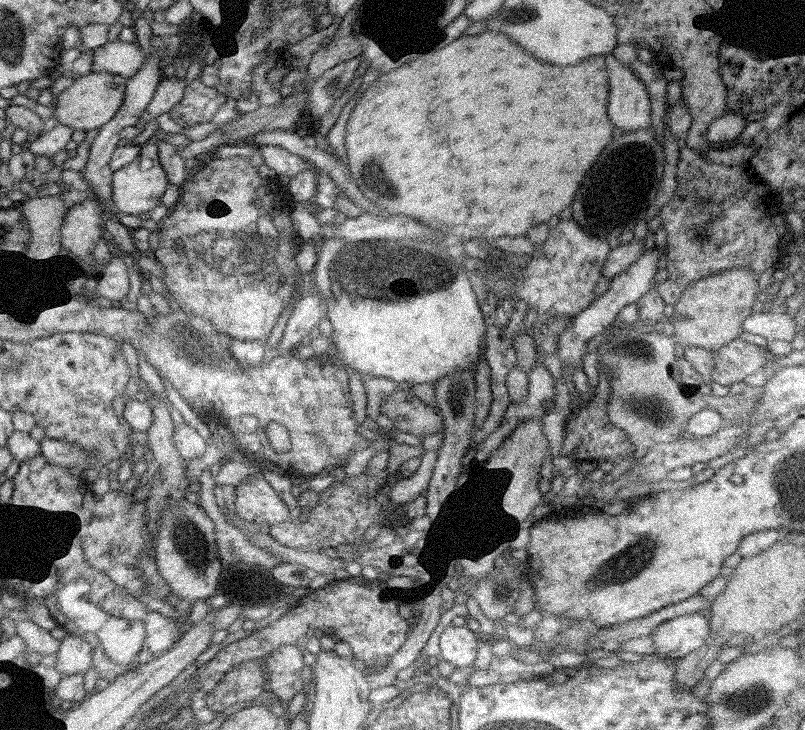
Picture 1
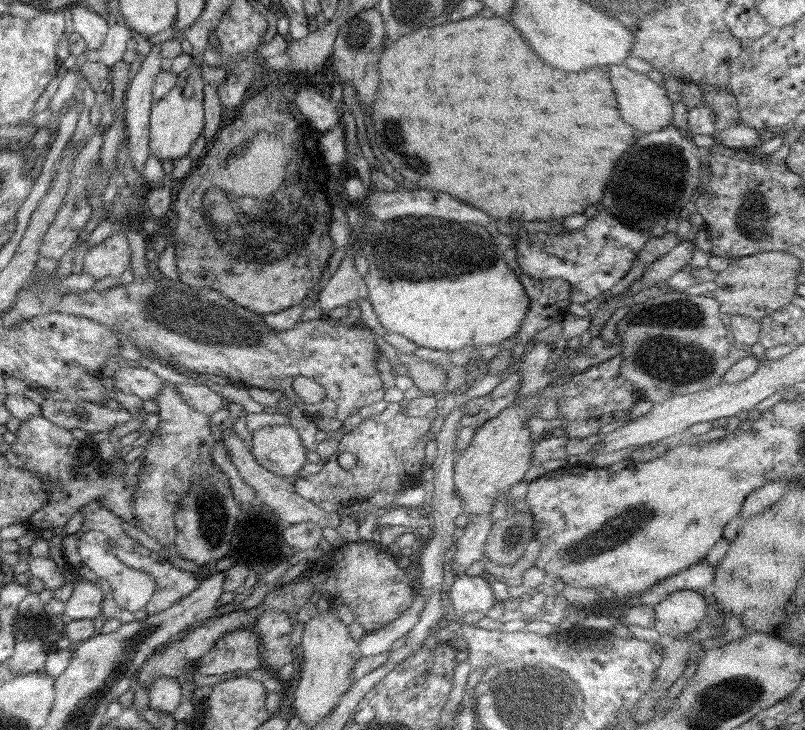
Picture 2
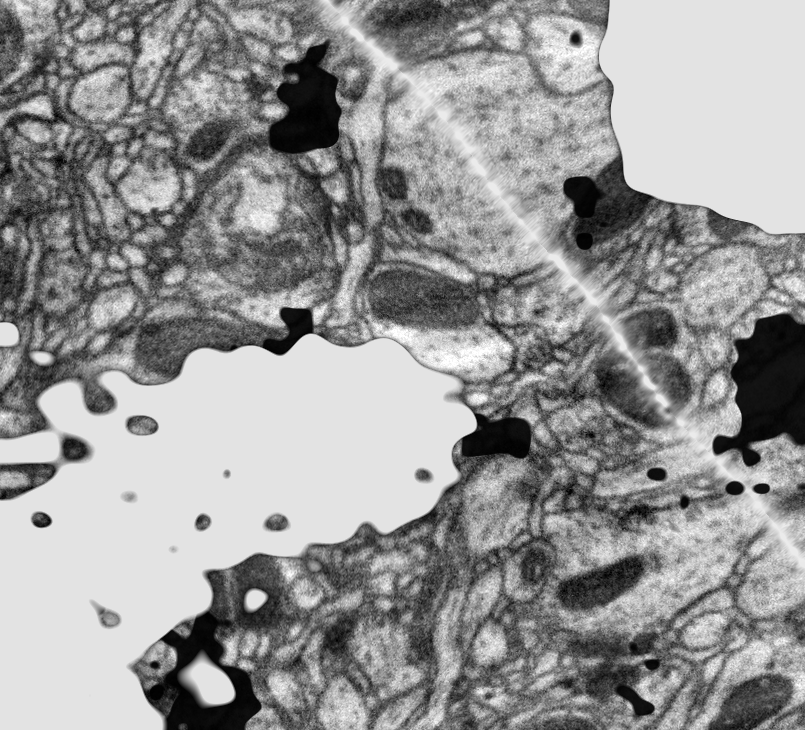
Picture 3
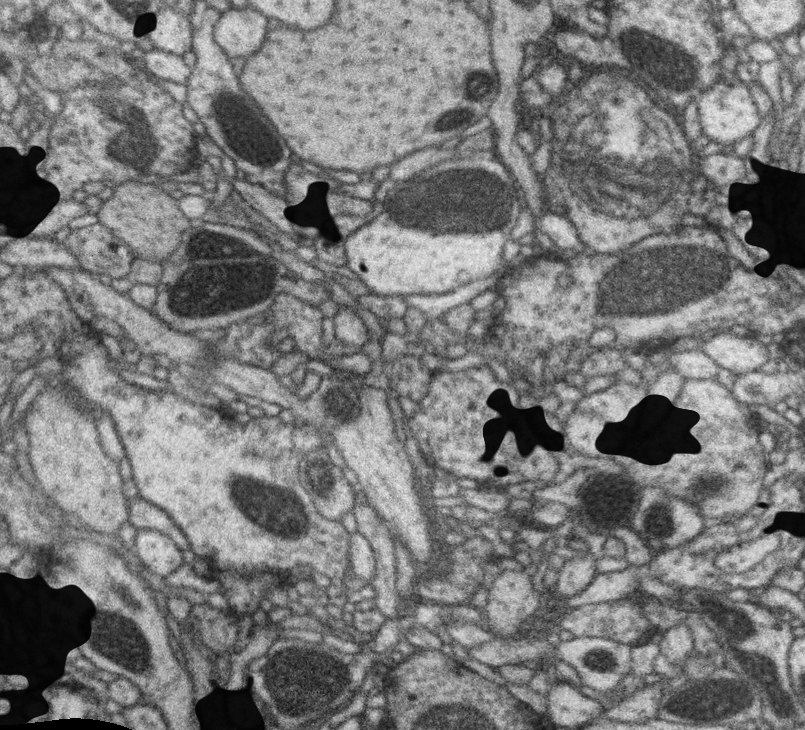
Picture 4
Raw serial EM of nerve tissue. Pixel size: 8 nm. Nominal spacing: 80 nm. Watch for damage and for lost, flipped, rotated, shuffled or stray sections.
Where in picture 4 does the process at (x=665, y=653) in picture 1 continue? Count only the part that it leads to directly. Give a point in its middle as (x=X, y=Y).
(x=160, y=556)

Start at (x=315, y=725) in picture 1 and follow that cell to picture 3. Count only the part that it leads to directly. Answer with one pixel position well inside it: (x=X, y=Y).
(x=349, y=722)

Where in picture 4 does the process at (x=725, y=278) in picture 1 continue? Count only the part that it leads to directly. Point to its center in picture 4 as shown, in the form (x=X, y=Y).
(x=143, y=217)

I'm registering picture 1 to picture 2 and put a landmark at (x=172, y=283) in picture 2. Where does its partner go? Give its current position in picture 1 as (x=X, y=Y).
(x=170, y=305)

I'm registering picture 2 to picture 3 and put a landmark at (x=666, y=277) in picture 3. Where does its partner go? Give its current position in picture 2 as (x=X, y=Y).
(x=702, y=276)

